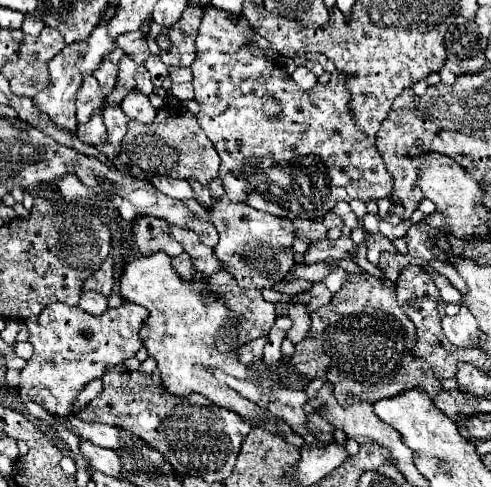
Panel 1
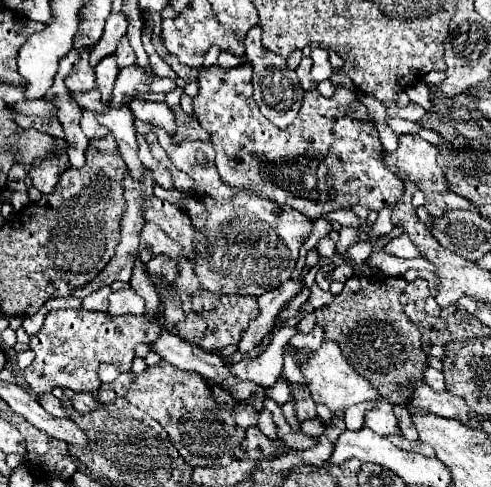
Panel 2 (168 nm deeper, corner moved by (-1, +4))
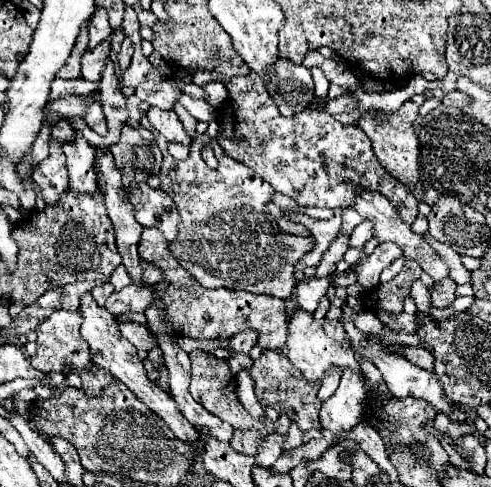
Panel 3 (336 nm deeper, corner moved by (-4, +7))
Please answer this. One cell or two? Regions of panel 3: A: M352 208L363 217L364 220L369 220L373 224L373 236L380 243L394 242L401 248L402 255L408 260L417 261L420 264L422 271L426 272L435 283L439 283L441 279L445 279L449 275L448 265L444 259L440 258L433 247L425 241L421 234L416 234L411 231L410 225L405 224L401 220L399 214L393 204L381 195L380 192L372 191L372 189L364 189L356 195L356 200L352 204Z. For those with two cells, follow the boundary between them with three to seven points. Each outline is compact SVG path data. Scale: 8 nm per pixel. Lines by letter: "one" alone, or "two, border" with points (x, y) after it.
A: one

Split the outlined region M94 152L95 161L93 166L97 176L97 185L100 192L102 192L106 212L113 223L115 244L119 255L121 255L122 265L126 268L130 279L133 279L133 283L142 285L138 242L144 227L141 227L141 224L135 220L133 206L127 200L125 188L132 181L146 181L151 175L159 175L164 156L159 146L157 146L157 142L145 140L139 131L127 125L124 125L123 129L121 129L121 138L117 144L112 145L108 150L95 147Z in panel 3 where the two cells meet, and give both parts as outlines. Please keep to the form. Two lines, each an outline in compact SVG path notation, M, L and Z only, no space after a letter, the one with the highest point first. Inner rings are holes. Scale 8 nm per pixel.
M124 125L120 140L109 150L125 188L132 181L146 181L151 175L159 175L164 156L157 142L145 140L135 128Z
M95 147L95 161L94 161L94 170L97 176L97 185L102 192L106 212L113 223L113 228L115 231L115 244L116 248L121 255L122 265L126 268L130 279L133 279L133 283L137 285L142 285L142 269L140 265L140 257L138 254L138 242L140 240L142 230L144 227L141 227L141 224L135 220L133 206L127 200L125 193L125 187L122 184L122 176L119 173L119 169L115 164L114 156L111 154L110 150Z

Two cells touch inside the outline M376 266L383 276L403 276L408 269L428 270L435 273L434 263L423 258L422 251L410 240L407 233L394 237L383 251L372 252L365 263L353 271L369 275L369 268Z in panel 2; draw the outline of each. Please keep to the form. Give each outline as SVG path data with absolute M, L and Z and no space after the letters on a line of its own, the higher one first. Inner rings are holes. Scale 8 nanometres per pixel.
M407 233L401 234L400 237L394 237L394 239L385 245L383 251L407 260L423 256L422 251L419 250L419 247L416 246L412 240L410 240Z
M384 251L372 252L365 263L356 266L353 271L364 275L369 275L369 268L376 266L383 276L403 276L408 269L428 270L435 273L434 263L418 256L413 259L402 259L395 255L390 255Z

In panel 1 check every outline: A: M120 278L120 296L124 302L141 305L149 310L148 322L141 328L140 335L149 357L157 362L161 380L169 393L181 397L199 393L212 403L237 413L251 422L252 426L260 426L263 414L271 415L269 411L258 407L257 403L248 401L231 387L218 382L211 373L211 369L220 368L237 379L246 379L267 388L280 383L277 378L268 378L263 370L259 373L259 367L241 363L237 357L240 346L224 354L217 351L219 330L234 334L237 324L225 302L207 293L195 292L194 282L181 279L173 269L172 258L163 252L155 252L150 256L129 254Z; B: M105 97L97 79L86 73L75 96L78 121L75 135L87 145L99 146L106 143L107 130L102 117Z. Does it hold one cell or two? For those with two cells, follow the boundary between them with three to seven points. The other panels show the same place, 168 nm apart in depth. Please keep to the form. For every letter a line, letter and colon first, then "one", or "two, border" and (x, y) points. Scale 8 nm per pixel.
A: one
B: two, border (101, 109), (97, 108), (85, 122), (78, 124)

